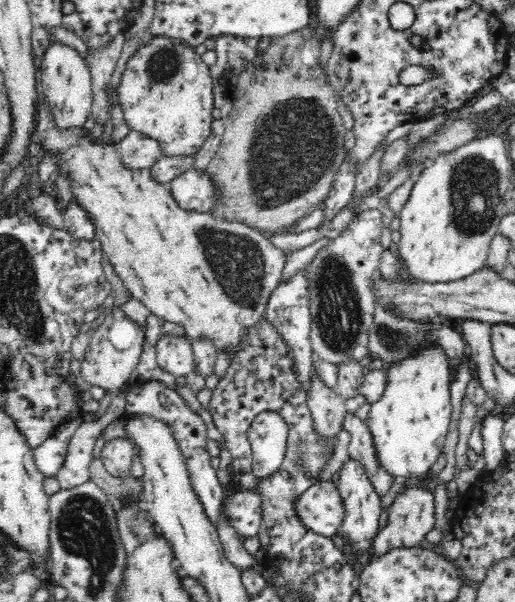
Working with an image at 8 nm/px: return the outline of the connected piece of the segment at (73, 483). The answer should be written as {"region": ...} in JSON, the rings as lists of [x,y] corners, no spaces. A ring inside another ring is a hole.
{"region":[[[126,393],[118,394],[112,398],[103,416],[97,420],[83,422],[74,431],[65,460],[55,476],[60,488],[74,488],[89,481],[89,468],[95,443],[108,424],[125,414],[125,406]]]}

